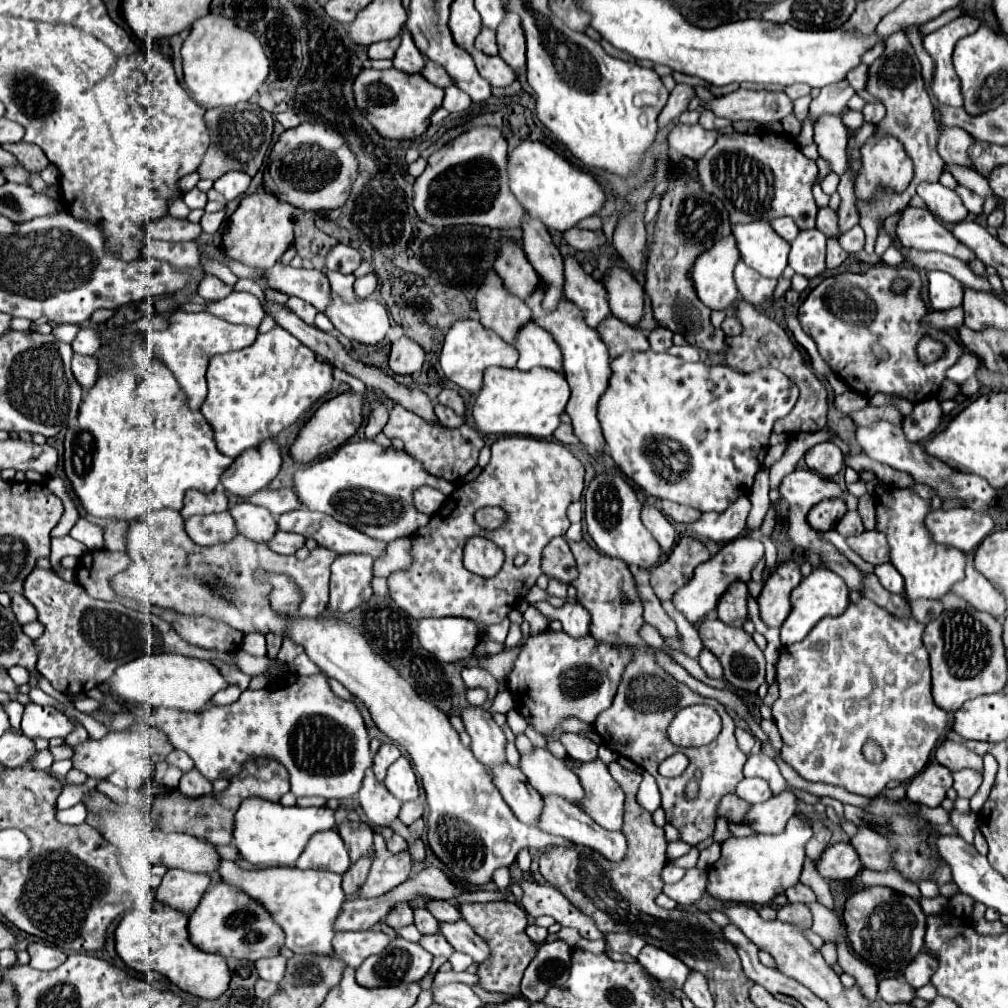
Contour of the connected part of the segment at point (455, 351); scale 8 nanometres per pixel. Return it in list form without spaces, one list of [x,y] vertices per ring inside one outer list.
[[[465,319],[465,321],[457,321],[449,329],[449,333],[445,335],[445,343],[441,349],[439,363],[441,363],[441,369],[449,381],[453,381],[457,387],[461,387],[469,393],[477,393],[481,389],[483,371],[487,367],[491,367],[491,365],[515,367],[517,357],[519,357],[519,353],[513,345],[499,339],[499,335],[495,335],[491,329],[485,329],[479,321]]]

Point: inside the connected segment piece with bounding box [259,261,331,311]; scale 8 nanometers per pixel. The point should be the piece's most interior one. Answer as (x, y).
(312, 286)

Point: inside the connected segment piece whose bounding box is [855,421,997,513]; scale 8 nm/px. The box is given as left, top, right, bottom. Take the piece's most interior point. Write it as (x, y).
(885, 441)

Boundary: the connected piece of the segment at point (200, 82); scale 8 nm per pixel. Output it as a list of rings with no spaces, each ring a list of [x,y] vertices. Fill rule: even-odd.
[[[205,15],[191,27],[181,49],[185,85],[197,105],[205,109],[233,107],[249,101],[269,75],[269,59],[255,35],[241,31],[231,19],[221,15]]]

